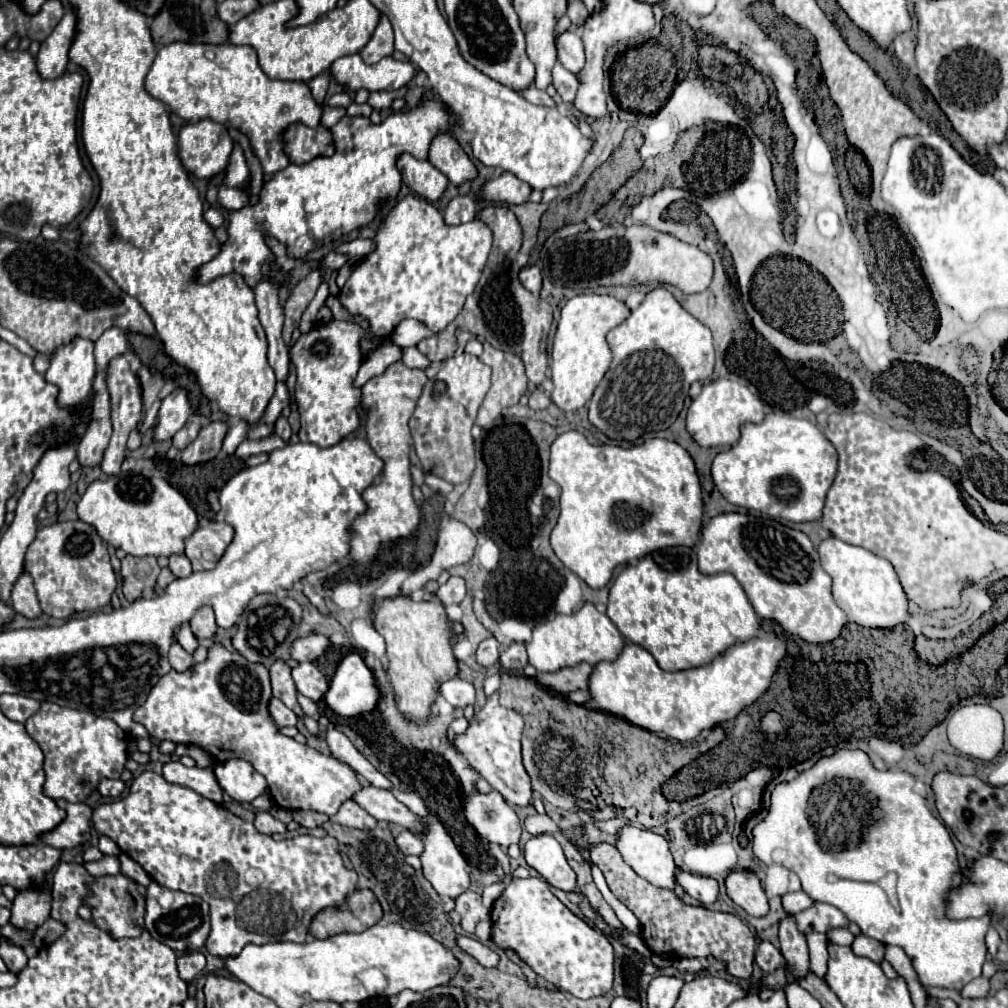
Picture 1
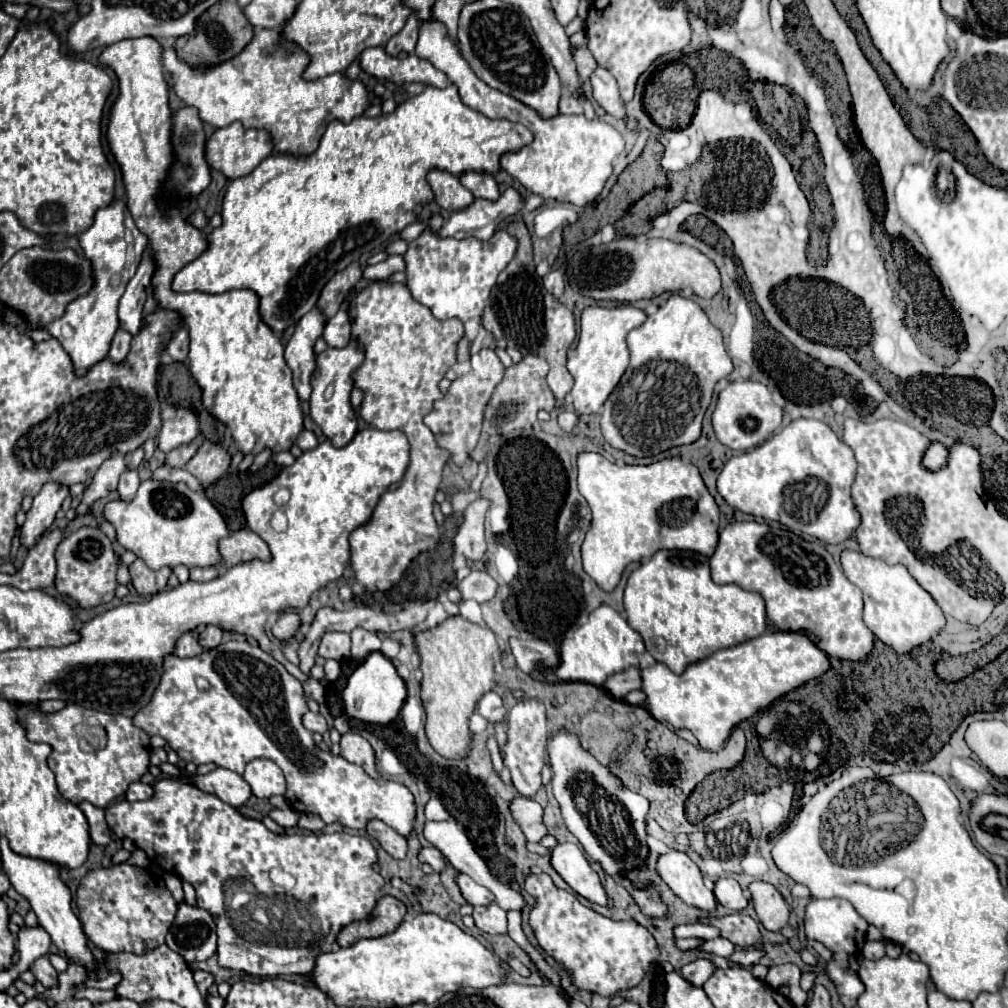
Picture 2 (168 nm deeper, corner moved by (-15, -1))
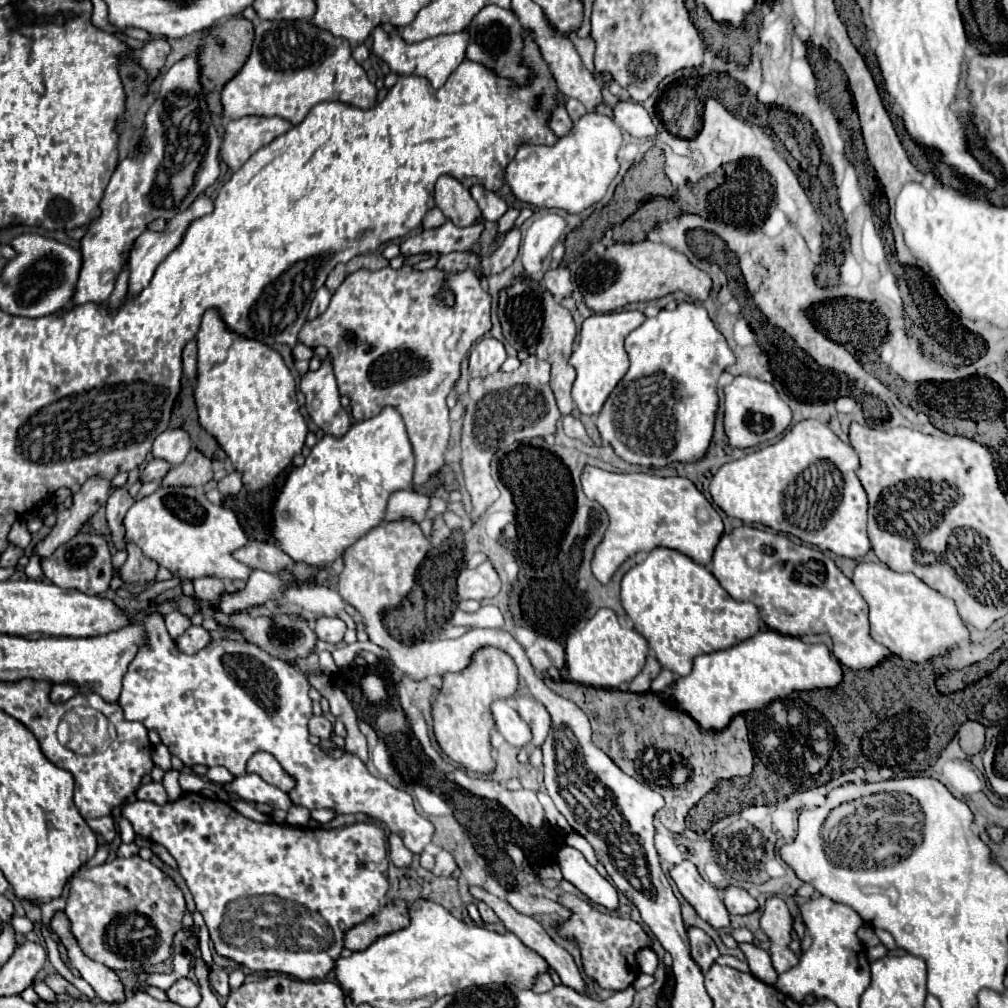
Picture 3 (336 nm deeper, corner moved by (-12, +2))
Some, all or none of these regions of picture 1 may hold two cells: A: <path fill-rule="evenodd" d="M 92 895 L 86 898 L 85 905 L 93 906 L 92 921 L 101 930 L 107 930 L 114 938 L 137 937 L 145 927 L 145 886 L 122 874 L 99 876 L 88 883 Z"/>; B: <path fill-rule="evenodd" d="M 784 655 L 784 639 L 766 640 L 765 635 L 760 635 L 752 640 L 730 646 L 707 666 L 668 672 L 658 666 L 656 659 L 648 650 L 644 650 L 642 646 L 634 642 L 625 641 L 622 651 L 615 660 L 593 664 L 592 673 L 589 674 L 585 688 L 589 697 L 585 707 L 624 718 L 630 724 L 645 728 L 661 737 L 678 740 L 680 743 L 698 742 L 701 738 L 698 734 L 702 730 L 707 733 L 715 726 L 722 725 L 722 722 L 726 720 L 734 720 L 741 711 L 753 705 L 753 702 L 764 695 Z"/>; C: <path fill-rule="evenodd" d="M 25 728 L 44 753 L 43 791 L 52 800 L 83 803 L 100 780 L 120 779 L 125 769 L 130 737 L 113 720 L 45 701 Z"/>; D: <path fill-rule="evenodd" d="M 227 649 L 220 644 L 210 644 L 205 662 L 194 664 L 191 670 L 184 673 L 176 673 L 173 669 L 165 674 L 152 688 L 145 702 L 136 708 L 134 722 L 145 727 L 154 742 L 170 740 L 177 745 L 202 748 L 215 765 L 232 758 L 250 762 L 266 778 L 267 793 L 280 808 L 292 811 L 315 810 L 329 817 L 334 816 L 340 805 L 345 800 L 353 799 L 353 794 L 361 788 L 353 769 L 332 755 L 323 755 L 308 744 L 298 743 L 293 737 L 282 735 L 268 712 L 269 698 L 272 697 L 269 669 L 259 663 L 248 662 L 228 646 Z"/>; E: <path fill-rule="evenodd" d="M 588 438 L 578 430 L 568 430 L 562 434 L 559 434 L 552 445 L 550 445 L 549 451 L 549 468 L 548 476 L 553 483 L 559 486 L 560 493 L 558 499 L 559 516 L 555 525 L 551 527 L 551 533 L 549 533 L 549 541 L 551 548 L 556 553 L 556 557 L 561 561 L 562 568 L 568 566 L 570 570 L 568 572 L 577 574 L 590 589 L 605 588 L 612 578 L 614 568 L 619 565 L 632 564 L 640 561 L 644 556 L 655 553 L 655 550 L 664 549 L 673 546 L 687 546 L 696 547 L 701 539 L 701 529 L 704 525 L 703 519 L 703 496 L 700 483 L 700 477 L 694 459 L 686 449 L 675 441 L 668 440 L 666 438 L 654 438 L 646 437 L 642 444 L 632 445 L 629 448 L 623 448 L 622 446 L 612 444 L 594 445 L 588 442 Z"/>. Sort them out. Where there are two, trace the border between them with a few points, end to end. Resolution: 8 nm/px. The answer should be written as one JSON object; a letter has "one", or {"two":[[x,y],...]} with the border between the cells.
{"A":"one","B":"one","C":"one","D":"one","E":"one"}

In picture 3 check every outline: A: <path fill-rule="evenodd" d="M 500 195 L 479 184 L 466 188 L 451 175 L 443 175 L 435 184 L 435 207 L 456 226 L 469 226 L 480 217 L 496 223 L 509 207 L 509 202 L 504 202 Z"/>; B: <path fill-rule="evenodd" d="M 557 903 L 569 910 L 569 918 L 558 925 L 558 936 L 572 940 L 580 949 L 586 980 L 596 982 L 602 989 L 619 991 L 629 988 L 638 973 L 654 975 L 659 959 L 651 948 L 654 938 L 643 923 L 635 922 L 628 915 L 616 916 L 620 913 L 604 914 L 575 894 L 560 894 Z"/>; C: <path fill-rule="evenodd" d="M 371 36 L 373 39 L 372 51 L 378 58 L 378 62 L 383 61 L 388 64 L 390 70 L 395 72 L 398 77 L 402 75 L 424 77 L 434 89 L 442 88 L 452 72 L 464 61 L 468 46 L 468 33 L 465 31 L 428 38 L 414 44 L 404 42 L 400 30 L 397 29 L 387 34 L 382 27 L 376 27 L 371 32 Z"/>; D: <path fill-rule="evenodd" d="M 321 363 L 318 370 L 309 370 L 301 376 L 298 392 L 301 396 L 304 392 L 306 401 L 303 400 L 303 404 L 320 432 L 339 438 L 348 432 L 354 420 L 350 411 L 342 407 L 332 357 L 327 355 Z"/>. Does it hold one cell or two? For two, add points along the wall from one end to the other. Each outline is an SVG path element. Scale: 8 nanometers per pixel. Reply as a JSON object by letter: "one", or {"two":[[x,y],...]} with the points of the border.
{"A":{"two":[[469,189],[469,194],[477,203],[482,216]]},"B":{"two":[[650,947],[643,947],[635,955],[636,970],[638,972]]},"C":"one","D":"one"}

